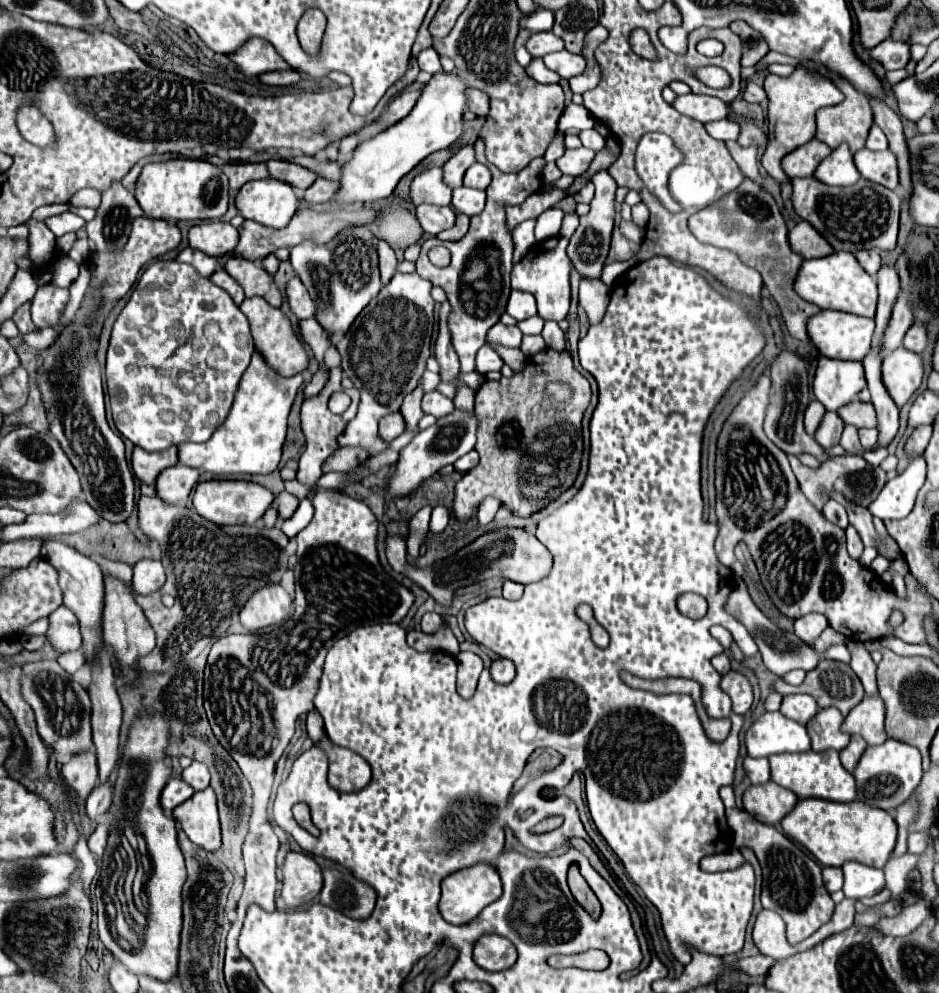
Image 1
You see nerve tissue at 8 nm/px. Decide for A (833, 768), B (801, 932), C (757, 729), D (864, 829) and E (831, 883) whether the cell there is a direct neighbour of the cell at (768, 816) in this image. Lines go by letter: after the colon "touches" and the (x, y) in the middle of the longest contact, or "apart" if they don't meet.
A: touches (785, 788)
B: touches (759, 820)
C: apart
D: touches (788, 813)
E: apart

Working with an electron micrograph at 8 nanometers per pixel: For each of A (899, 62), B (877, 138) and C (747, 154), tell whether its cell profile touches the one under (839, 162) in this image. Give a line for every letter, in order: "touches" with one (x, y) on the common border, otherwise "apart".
A: apart
B: apart
C: apart

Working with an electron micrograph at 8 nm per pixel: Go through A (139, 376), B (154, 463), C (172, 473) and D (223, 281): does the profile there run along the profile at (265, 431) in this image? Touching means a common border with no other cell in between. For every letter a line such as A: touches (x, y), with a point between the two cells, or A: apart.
A: touches (228, 411)
B: touches (177, 453)
C: touches (189, 466)
D: apart

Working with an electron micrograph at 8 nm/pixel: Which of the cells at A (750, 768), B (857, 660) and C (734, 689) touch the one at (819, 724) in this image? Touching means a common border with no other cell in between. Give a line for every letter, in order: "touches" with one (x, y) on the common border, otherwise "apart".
A: apart
B: apart
C: apart

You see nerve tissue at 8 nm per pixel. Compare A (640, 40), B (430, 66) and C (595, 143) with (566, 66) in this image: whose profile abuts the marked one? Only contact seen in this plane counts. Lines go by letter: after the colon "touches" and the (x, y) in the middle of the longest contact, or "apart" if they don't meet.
A: apart
B: apart
C: apart

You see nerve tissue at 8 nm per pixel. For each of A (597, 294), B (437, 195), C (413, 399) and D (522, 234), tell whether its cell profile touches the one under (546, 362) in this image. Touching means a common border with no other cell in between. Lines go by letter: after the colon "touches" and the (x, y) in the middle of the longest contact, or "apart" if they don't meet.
A: apart
B: apart
C: apart
D: apart

